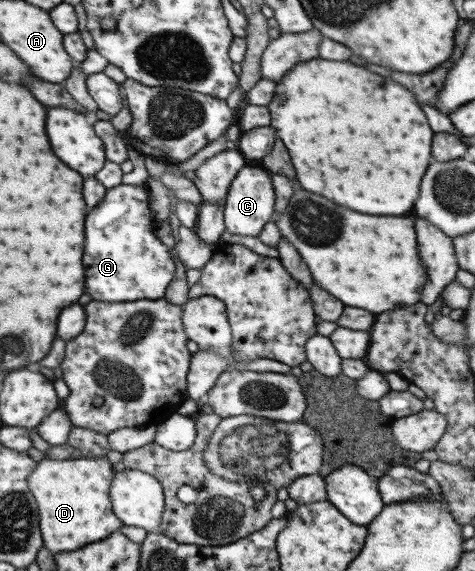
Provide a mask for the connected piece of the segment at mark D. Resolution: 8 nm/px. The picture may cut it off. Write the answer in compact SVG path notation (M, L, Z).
M107 456L83 457L73 460L41 460L29 476L29 488L39 504L41 534L45 548L51 552L71 552L85 544L97 542L119 530L123 524L113 514L109 488L114 468Z

